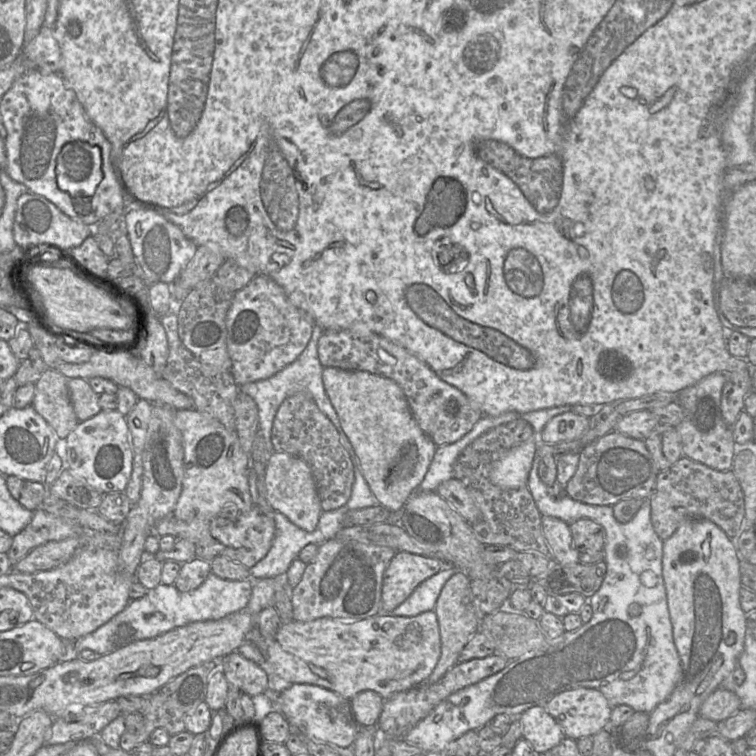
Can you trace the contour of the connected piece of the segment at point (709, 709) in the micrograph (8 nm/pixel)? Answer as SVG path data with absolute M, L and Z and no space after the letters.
M719 687L702 703L699 709L699 717L722 722L740 709L739 697L734 692Z

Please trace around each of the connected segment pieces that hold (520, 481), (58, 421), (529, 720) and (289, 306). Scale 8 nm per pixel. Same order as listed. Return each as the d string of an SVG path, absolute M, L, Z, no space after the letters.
M534 435L525 442L502 453L489 472L490 481L503 489L527 485L536 452Z
M46 369L35 384L31 404L60 439L65 439L79 423L70 400L68 380L60 372Z
M542 706L526 710L519 719L522 738L529 742L536 755L552 749L566 737L555 719Z
M256 275L234 294L226 318L226 345L236 384L268 379L294 362L309 343L313 326L312 318L289 300L280 285L268 276Z

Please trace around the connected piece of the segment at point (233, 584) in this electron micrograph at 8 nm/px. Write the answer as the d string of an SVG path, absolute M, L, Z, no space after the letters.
M212 572L202 585L189 592L180 592L174 584L160 583L155 588L149 589L143 597L130 600L124 610L112 617L107 623L74 641L77 657L84 649L92 650L99 656L114 651L118 628L122 624L126 624L132 629L131 637L127 640L128 643L151 639L193 622L218 620L238 612L247 606L251 594L252 585L249 579L244 581L224 580Z

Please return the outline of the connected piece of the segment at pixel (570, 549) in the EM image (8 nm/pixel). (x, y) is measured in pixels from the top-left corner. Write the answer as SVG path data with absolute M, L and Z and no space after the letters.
M542 516L542 532L554 561L561 565L579 563L580 552L575 548L570 525L552 516Z

